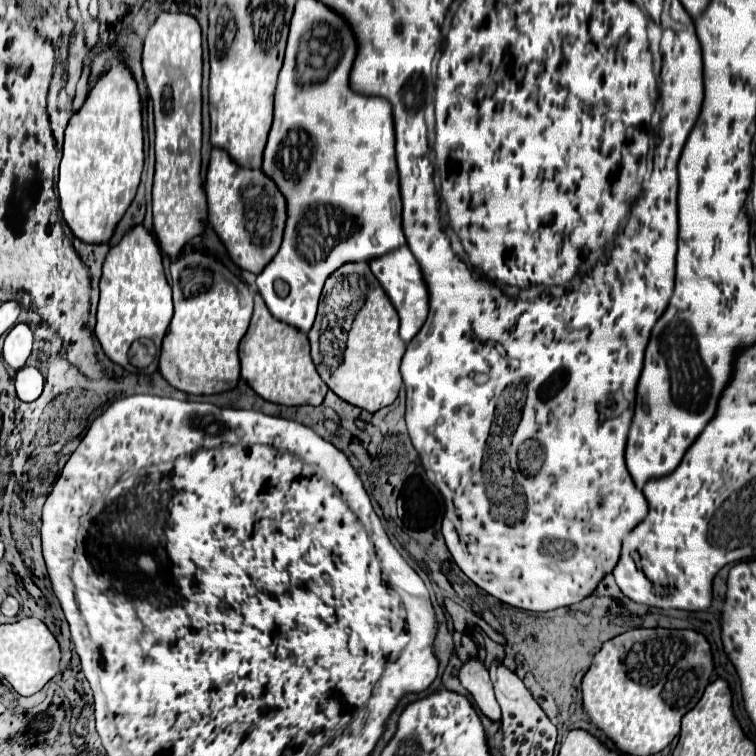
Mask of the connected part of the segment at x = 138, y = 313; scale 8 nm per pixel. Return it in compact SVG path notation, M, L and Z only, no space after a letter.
M140 224L132 228L106 256L104 274L100 280L100 304L97 307L94 334L100 340L104 354L112 362L120 364L128 372L138 372L128 362L130 344L138 338L152 338L156 346L160 346L172 314L172 290L166 282L158 242Z

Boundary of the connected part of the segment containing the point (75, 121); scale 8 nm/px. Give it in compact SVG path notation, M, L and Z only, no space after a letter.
M124 62L112 64L112 68L94 84L84 106L70 118L64 138L64 156L60 162L58 194L62 216L72 234L88 244L110 242L116 224L128 210L140 184L144 166L144 130L142 130L142 106L136 80Z

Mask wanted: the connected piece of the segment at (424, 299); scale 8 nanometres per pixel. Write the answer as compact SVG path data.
M400 246L380 258L372 258L370 270L378 278L378 282L382 284L382 288L388 294L388 298L392 300L394 308L398 310L400 338L404 342L410 342L416 336L416 332L422 328L422 324L428 316L428 290L424 286L424 278L420 274L420 266L418 266L414 254L408 250L408 246Z

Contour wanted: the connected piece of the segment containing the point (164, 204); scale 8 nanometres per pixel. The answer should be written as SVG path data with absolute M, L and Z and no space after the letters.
M162 12L158 16L158 20L154 22L154 26L148 30L148 36L144 40L142 68L144 68L144 78L148 84L150 98L154 102L155 171L154 190L152 190L154 224L160 230L168 230L168 232L156 232L156 236L160 240L162 250L168 256L178 256L180 250L184 248L184 244L200 234L194 230L200 224L202 216L206 214L206 194L202 190L202 182L200 182L203 48L202 32L196 18L190 14Z

